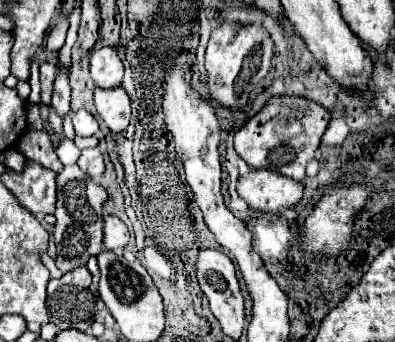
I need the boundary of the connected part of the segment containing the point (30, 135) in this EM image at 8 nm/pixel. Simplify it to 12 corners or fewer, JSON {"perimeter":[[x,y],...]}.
{"perimeter":[[26,130],[16,148],[26,160],[62,170],[46,130]]}

